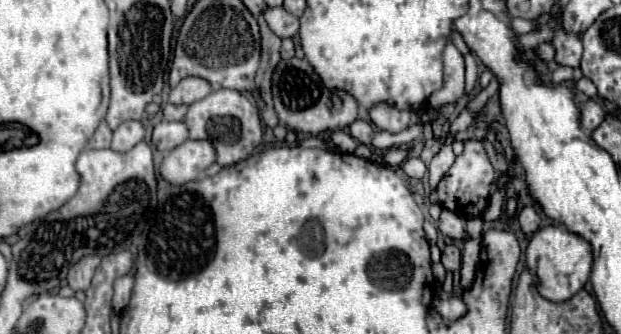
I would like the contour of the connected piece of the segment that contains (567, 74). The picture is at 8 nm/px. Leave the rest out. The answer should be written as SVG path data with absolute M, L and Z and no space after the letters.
M559 66L553 73L550 83L560 84L565 81L573 80L574 69L568 66Z

